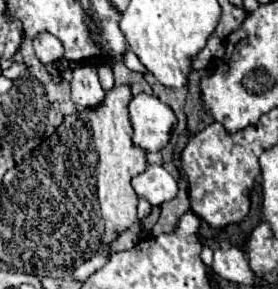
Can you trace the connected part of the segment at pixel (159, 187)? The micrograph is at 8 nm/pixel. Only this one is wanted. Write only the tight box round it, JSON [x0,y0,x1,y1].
[133,165,177,207]

